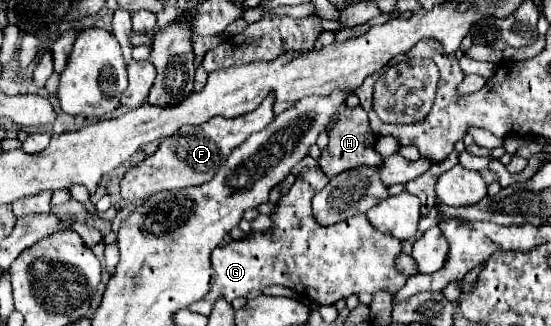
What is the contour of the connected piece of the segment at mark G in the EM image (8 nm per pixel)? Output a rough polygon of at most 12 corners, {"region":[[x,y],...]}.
{"region":[[303,171],[273,233],[213,249],[227,301],[271,285],[319,305],[397,293],[399,239],[365,215],[331,227]]}

